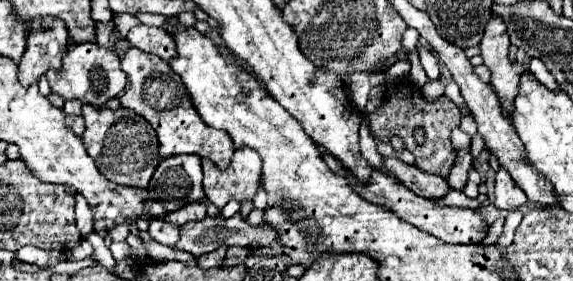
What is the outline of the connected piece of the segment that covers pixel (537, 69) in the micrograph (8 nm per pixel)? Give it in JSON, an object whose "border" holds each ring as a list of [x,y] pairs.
{"border":[[[531,58],[531,64],[529,64],[529,70],[531,70],[531,74],[541,82],[541,84],[545,84],[549,90],[555,90],[557,88],[557,82],[555,82],[555,78],[547,72],[547,68],[543,66],[543,62],[539,62],[539,58]]]}

